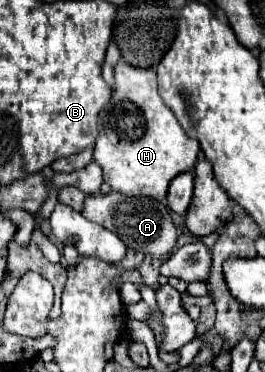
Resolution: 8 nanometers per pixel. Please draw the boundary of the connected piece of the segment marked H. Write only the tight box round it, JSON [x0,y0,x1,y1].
[94,60,200,200]

